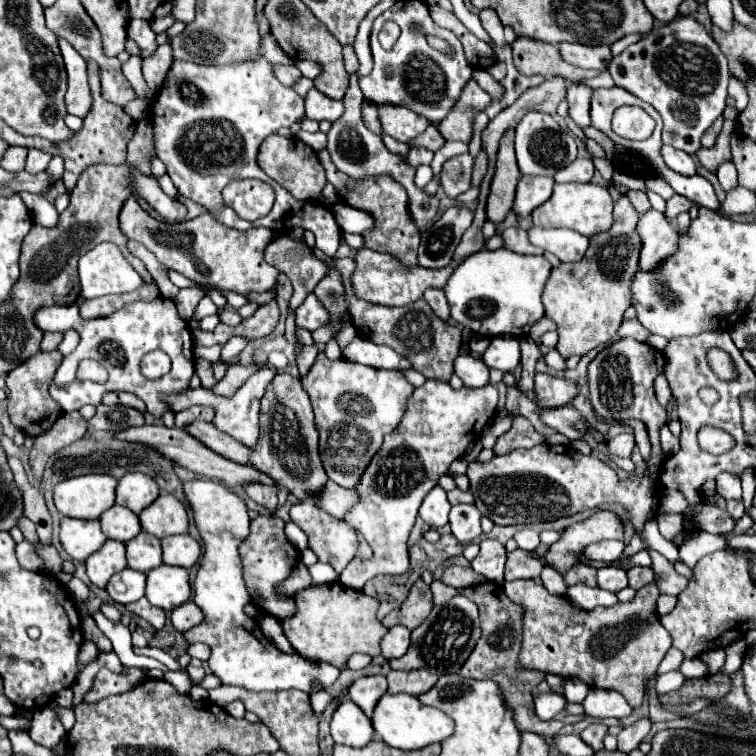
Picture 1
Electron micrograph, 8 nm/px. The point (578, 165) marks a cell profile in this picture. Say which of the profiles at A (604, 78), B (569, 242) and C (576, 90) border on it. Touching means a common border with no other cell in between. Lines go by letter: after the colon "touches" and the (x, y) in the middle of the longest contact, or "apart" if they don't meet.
A: apart
B: apart
C: apart

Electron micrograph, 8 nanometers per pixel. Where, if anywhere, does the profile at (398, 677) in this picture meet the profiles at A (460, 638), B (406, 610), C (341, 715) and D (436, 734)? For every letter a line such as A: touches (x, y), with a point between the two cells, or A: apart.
A: touches (416, 669)
B: apart
C: apart
D: touches (403, 692)

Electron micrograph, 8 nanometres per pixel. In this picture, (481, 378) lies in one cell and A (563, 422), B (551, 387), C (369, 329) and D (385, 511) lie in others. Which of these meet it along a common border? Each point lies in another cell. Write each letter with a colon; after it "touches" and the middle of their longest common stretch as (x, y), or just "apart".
A: apart
B: apart
C: touches (453, 364)
D: touches (475, 388)

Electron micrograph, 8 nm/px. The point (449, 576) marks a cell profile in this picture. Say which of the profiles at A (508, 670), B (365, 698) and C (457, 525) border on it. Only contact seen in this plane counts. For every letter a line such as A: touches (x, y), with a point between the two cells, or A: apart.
A: touches (474, 585)
B: apart
C: apart

